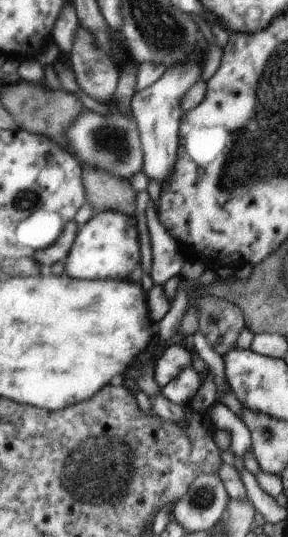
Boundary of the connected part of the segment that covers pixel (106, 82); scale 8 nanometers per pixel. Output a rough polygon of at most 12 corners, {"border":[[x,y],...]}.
{"border":[[78,29],[70,63],[80,91],[110,103],[118,71]]}

